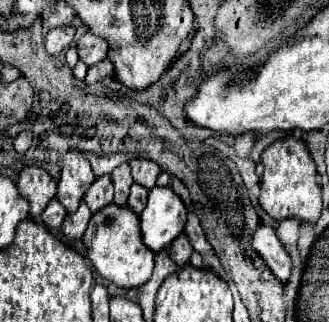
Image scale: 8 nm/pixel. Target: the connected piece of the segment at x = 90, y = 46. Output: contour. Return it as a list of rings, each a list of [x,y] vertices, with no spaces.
[[[86,33],[78,41],[78,55],[88,67],[92,67],[108,57],[108,41],[96,37],[94,33]]]

